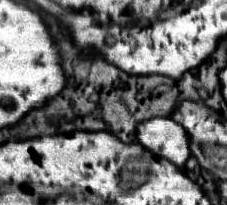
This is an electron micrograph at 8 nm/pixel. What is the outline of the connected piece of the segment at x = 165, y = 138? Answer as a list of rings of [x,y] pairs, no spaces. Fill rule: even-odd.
[[[152,117],[142,121],[136,129],[136,139],[154,155],[176,163],[176,167],[184,167],[192,155],[190,135],[172,117]]]

